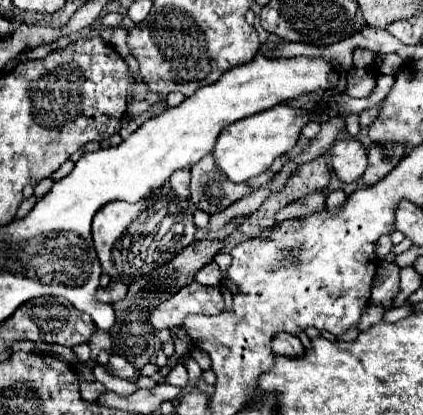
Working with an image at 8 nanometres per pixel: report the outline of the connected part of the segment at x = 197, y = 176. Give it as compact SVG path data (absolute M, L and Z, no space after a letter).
M212 155L200 159L190 171L190 199L194 201L196 209L210 215L224 211L240 197L246 197L248 193L254 193L254 189L260 189L260 185L268 185L268 181L272 181L274 177L274 171L268 169L248 183L232 183L228 181L228 177L224 177L224 173L216 169Z

